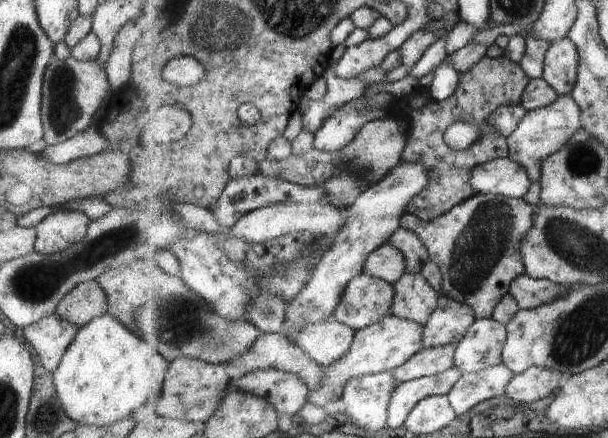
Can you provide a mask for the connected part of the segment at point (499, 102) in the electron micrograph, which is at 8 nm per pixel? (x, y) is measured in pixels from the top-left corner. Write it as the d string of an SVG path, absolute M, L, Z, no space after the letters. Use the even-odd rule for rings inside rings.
M505 55L491 59L483 57L469 73L460 75L459 89L447 100L435 101L429 89L418 87L411 95L396 99L390 104L391 113L387 118L403 117L409 121L409 137L402 154L401 161L407 163L425 163L425 167L432 173L432 182L425 191L418 195L408 207L408 214L417 215L425 221L433 221L447 211L453 209L467 199L472 199L473 191L471 171L487 161L507 158L509 156L508 139L493 131L489 117L505 107L505 105L520 105L523 95L530 83L530 78L519 63L510 61ZM453 123L471 123L481 127L481 139L477 139L471 147L465 150L453 150L445 143L445 131Z

